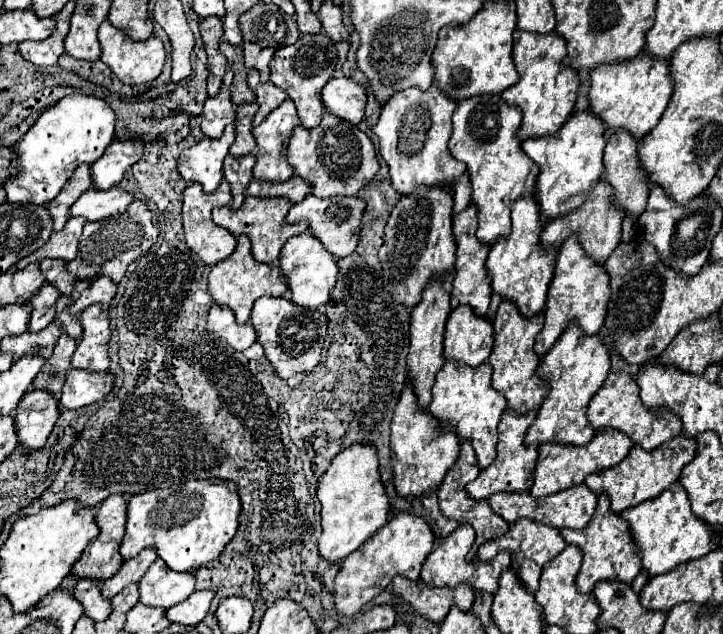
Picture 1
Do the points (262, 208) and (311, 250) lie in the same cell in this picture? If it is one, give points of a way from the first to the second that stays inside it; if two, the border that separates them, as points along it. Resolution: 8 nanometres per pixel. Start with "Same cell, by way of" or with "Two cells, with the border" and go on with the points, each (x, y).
Two cells, with the border (278, 263), (282, 247), (284, 247), (286, 241), (294, 235), (299, 235), (309, 230)

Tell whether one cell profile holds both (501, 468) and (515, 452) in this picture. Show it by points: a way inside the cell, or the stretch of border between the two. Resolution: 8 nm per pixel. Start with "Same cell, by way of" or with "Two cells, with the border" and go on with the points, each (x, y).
Same cell, by way of (517, 465)

